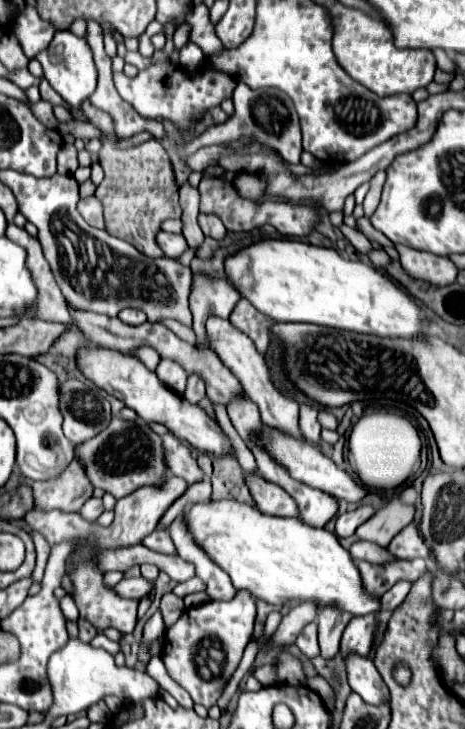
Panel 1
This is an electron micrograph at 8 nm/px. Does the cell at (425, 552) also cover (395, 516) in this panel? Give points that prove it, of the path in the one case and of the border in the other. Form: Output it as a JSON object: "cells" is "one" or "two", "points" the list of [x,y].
{"cells":"two","points":[[386,547],[403,528],[416,522]]}

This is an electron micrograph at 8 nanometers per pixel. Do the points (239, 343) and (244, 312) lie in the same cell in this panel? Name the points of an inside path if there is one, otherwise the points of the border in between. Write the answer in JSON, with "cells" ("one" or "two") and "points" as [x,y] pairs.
{"cells":"two","points":[[229,319],[231,324],[247,334],[253,341],[253,344],[255,344],[255,348],[264,357],[268,358]]}

